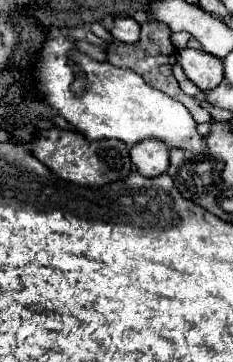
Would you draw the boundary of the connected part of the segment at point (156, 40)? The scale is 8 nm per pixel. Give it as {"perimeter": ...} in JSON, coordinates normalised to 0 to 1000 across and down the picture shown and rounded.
{"perimeter":[[[652,58],[652,64],[609,64],[609,91],[601,91],[601,113],[575,119],[575,124],[532,124],[515,113],[489,113],[464,124],[464,169],[481,180],[506,180],[506,185],[549,185],[567,191],[575,202],[592,202],[644,240],[670,240],[687,251],[704,251],[712,262],[773,279],[833,323],[841,340],[884,340],[901,334],[901,312],[876,290],[858,290],[858,279],[841,268],[807,268],[790,251],[773,243],[764,224],[751,218],[738,202],[738,180],[755,174],[755,130],[730,119],[730,80],[721,69],[704,64],[678,64],[678,58]]]}

